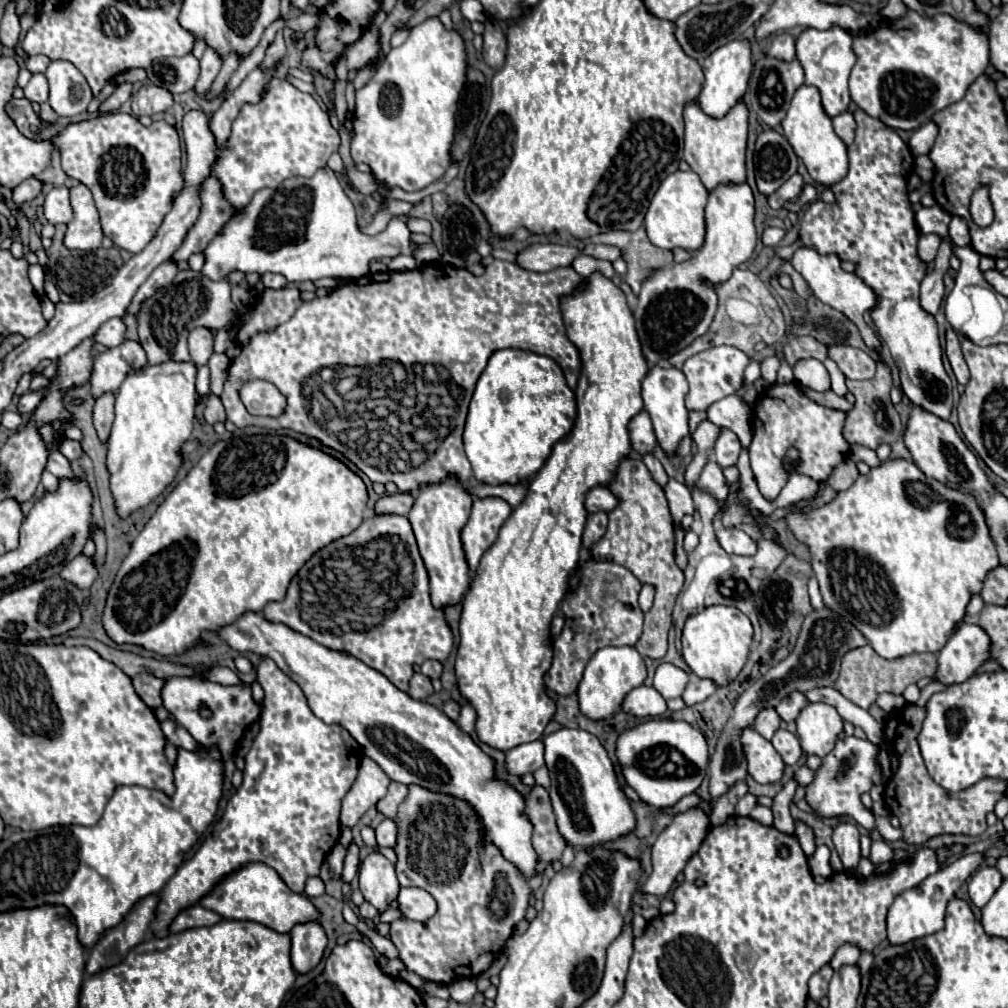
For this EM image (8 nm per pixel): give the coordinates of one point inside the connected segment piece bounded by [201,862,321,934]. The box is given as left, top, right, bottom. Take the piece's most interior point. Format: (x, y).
(256, 893)

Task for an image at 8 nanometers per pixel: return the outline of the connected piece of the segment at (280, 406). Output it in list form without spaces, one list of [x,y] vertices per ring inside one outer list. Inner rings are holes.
[[[265,380],[247,382],[239,390],[239,396],[245,408],[249,410],[249,414],[253,416],[277,418],[285,412],[285,406],[287,406],[285,396],[271,382],[265,382]]]

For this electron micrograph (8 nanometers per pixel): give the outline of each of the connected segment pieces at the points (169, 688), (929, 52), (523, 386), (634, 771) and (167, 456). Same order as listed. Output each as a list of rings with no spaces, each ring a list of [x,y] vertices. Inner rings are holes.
[[[169,678],[163,688],[163,706],[169,714],[189,730],[189,734],[205,748],[217,748],[221,760],[227,762],[233,758],[243,732],[249,724],[253,724],[259,716],[259,706],[253,702],[249,684],[233,684],[223,686],[217,682],[209,682],[205,678]]]
[[[909,10],[901,20],[879,26],[875,32],[855,36],[853,52],[857,54],[857,64],[853,66],[849,78],[851,100],[865,114],[881,120],[893,130],[917,130],[919,126],[929,122],[935,112],[961,100],[969,84],[979,78],[989,64],[989,40],[985,34],[977,32],[969,24],[957,22],[949,14],[923,18],[913,10]]]
[[[511,348],[495,352],[477,380],[463,434],[473,476],[491,486],[531,480],[547,462],[553,444],[569,434],[575,418],[575,394],[555,360]]]
[[[647,720],[623,732],[617,740],[617,758],[627,784],[639,798],[655,808],[671,808],[683,796],[693,794],[707,776],[709,750],[703,732],[687,722]]]
[[[165,362],[159,366],[145,366],[137,374],[129,374],[115,396],[115,422],[109,436],[107,450],[107,470],[109,488],[115,498],[115,510],[119,518],[129,518],[133,512],[151,504],[177,476],[183,464],[181,446],[191,438],[195,420],[195,374],[193,362]]]

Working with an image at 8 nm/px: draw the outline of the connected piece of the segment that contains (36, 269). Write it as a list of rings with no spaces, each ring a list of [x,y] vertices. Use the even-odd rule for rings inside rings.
[[[31,264],[31,266],[29,266],[29,280],[31,280],[35,292],[37,292],[39,296],[43,296],[43,294],[45,294],[45,292],[43,292],[43,280],[45,280],[45,274],[43,274],[43,268],[41,268],[39,264]]]

